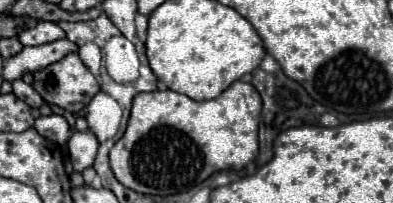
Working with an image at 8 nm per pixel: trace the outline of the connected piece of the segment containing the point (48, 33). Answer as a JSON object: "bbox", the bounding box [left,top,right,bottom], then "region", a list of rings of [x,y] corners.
{"bbox":[19,22,65,46],"region":[[[39,22],[35,28],[23,30],[19,34],[19,42],[23,46],[41,46],[41,44],[49,44],[61,38],[65,38],[65,32],[53,22]]]}

